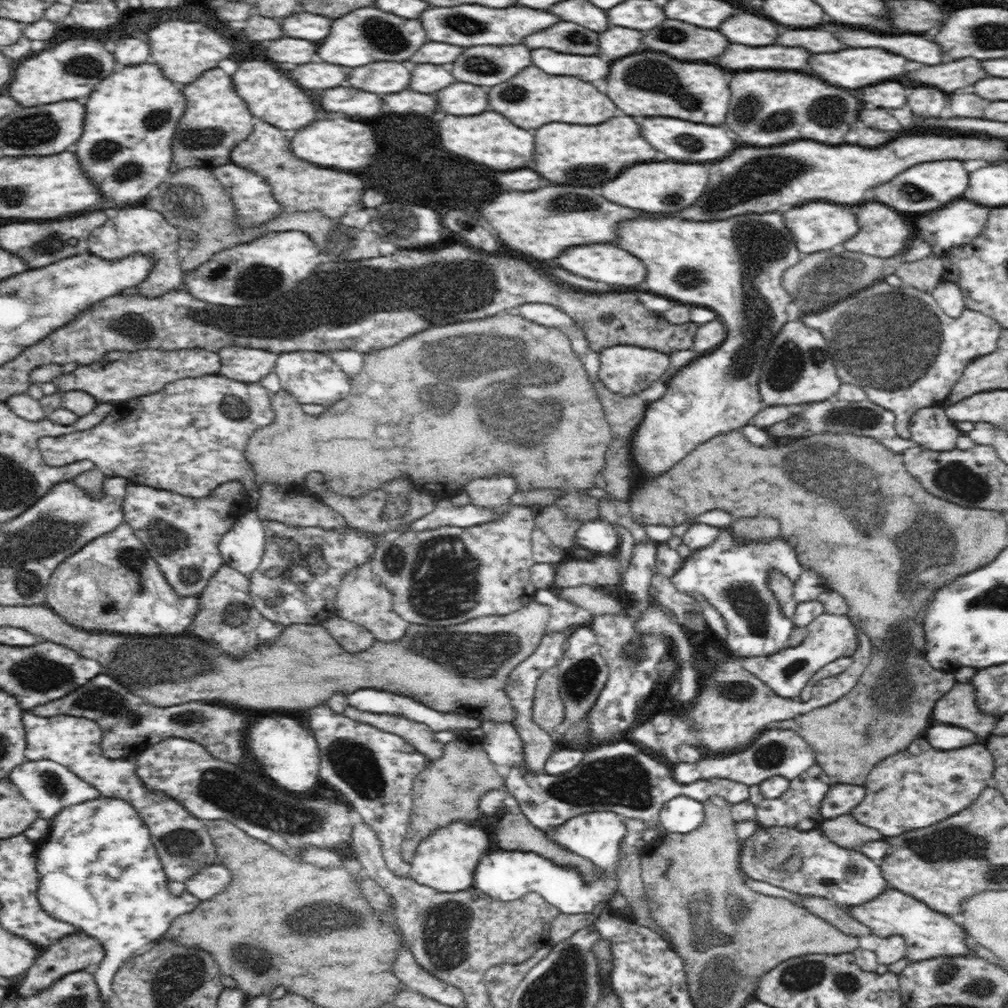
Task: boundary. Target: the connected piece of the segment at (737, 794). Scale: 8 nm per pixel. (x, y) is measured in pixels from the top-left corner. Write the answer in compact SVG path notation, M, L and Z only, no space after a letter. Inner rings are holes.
M628 740L604 744L590 751L583 754L578 767L560 775L534 773L526 767L526 760L513 765L505 769L506 788L503 790L515 798L519 811L542 831L559 827L580 814L612 811L621 818L642 821L644 830L640 833L646 843L662 836L659 812L665 802L676 796L692 797L697 801L706 800L708 796L721 796L733 805L749 799L749 786L729 778L700 778L696 782L682 784L673 777L673 770L666 764L644 754Z

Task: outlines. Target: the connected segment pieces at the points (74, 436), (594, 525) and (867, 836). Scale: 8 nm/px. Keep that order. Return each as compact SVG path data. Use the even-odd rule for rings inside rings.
M204 374L196 378L180 378L166 384L165 388L154 394L135 397L119 403L105 416L105 419L97 426L86 431L68 433L59 437L40 438L40 456L48 465L59 467L72 464L81 460L89 460L94 463L107 476L123 476L129 483L140 483L145 486L169 491L170 494L179 494L196 499L208 496L210 492L218 488L220 484L230 480L239 480L243 484L243 490L247 492L248 499L257 501L260 493L256 489L254 473L244 457L244 448L248 438L257 429L267 427L274 420L274 411L270 401L268 389L256 383L244 383L232 380L220 374ZM232 394L240 400L252 400L254 412L258 412L264 418L266 406L268 406L268 420L256 420L252 422L252 428L240 428L238 422L232 422L232 418L226 418L224 412L220 412L222 400Z
M599 517L588 518L574 532L573 547L588 549L593 554L614 554L618 551L618 533L614 524Z
M852 816L824 819L820 827L834 844L856 851L864 842L882 839L880 831L858 823Z

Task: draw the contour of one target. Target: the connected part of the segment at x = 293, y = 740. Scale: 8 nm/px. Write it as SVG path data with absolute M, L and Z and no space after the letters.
M266 716L258 718L250 728L246 736L250 754L256 762L262 764L264 774L272 778L276 784L284 786L292 792L308 794L312 786L318 782L318 768L320 768L320 756L314 752L314 740L310 732L294 718L288 716Z

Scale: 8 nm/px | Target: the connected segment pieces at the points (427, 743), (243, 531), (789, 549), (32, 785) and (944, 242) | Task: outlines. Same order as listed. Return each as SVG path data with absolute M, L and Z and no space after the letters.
M350 705L344 708L343 713L352 720L371 724L384 732L402 737L428 762L440 760L444 756L444 744L436 740L435 732L427 724L416 722L403 714L376 714Z
M252 510L240 516L232 525L232 528L222 535L219 542L219 551L226 565L230 565L238 572L250 576L261 563L264 554L264 542L263 519L259 518L256 510Z
M724 526L724 528L728 528L728 532L724 532L724 536L718 534L712 544L694 550L685 558L683 567L672 575L672 584L676 587L676 591L680 593L686 593L691 597L698 595L704 597L704 601L720 611L720 615L727 622L728 632L727 638L722 644L725 645L729 653L733 653L737 657L774 655L786 648L786 643L790 639L794 625L793 621L786 618L781 612L779 603L773 596L773 592L769 590L768 576L772 572L778 571L795 583L803 570L803 566L799 563L791 542L781 538L781 535L770 538L770 540L764 540L764 542L737 540L732 534L732 526Z
M52 760L27 761L25 764L20 764L20 767L16 767L10 772L8 779L14 782L22 796L32 802L30 804L38 812L50 812L48 816L54 816L54 794L56 795L56 814L60 808L80 804L101 796L101 792L91 784Z
M956 200L956 204L948 204L936 212L928 212L926 216L920 216L916 220L916 238L926 242L931 247L931 254L941 257L942 254L954 247L960 247L972 243L976 236L987 226L990 208L980 206L976 202L968 200Z

